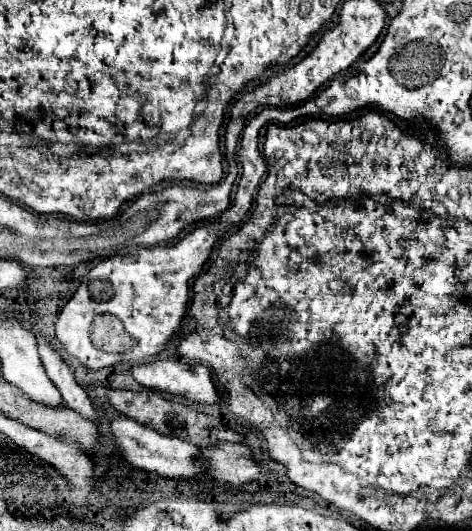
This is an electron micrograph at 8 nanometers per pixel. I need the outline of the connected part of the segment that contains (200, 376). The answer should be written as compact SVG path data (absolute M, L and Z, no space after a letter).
M156 360L130 368L136 382L168 394L184 396L200 404L216 404L218 394L212 386L210 368L202 364L184 364L174 360Z

